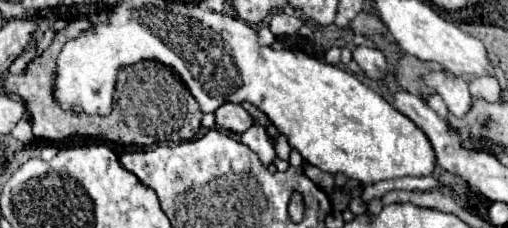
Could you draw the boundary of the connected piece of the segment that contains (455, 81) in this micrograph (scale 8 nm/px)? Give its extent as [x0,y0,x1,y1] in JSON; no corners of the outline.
[424,72,474,118]

